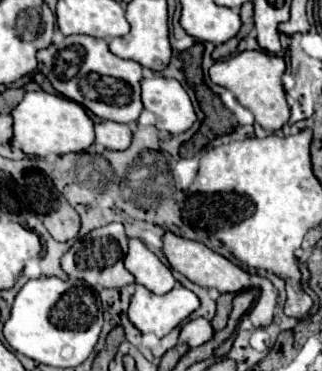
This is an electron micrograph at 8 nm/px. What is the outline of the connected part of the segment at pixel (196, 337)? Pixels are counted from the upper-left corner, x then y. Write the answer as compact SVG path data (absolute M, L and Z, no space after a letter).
M197 317L197 319L191 319L187 325L183 325L179 341L187 343L189 347L199 347L199 345L211 341L213 333L215 331L213 331L211 323L207 319L203 319L203 317Z

